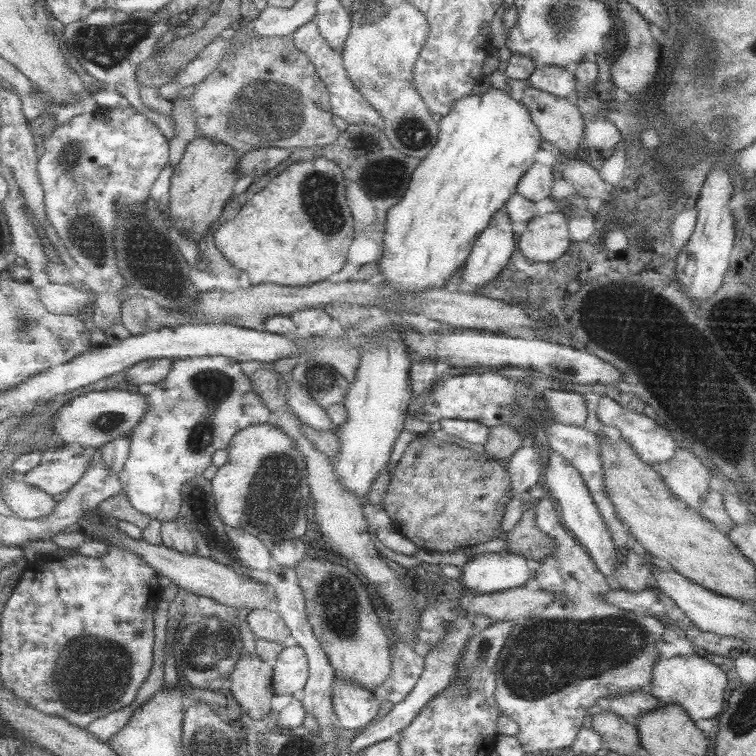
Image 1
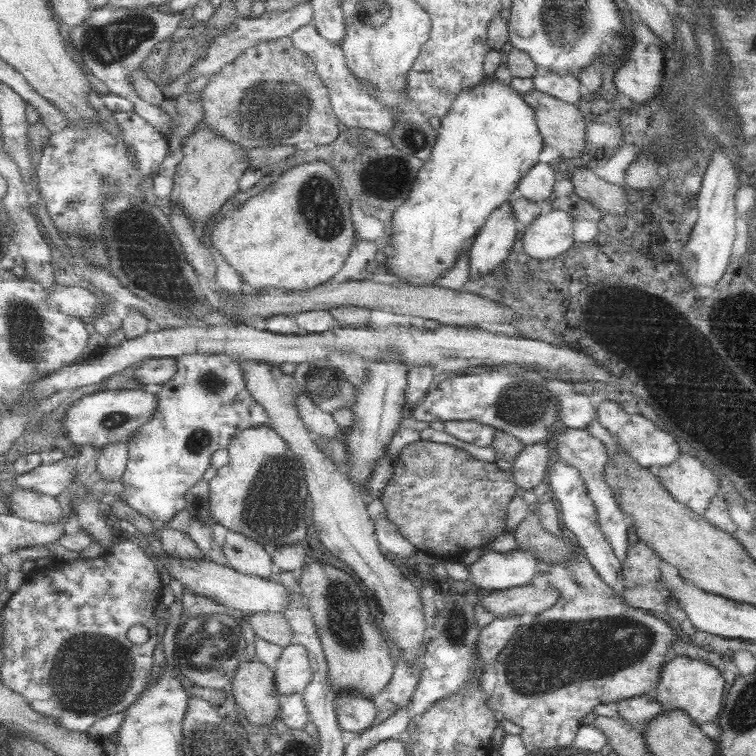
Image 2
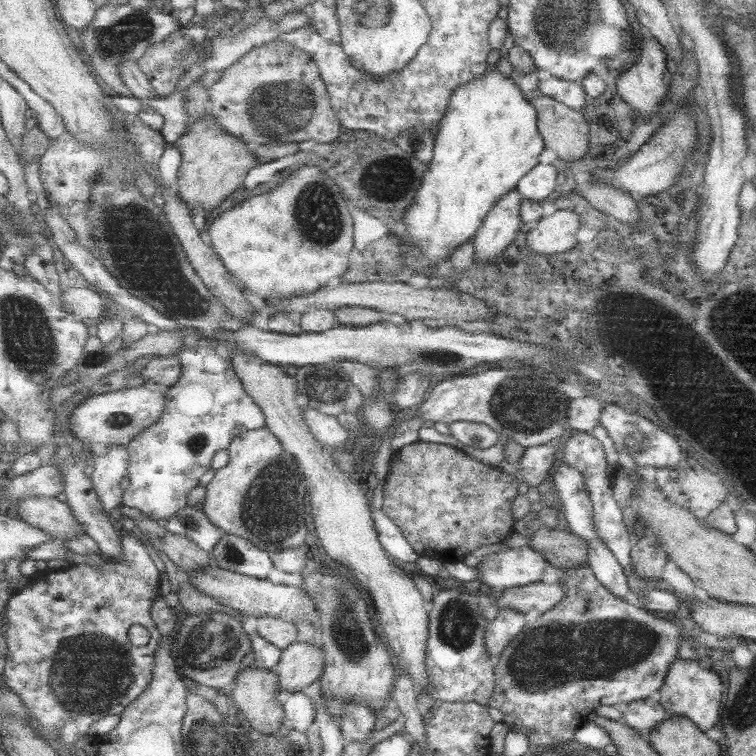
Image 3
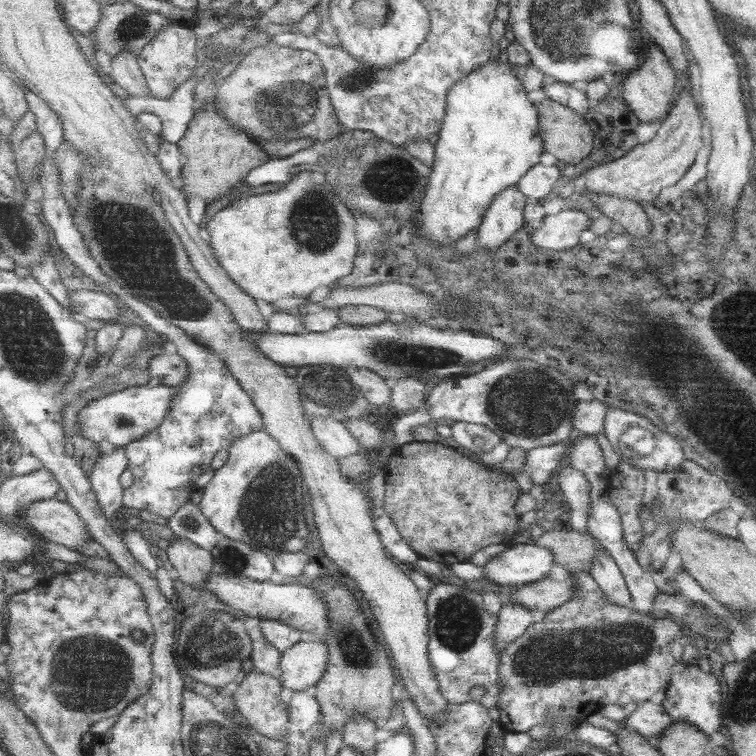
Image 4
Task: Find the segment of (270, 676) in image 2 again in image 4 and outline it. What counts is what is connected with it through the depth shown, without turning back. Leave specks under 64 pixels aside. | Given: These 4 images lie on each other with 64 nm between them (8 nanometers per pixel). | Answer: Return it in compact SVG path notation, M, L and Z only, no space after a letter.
M255 670L245 674L243 682L239 684L239 690L233 694L233 704L235 704L235 710L239 710L241 716L255 730L255 734L263 734L263 736L269 736L273 740L285 740L287 732L293 730L289 724L291 722L289 704L281 702L283 688L285 688L283 680L279 680L277 676L255 672Z

